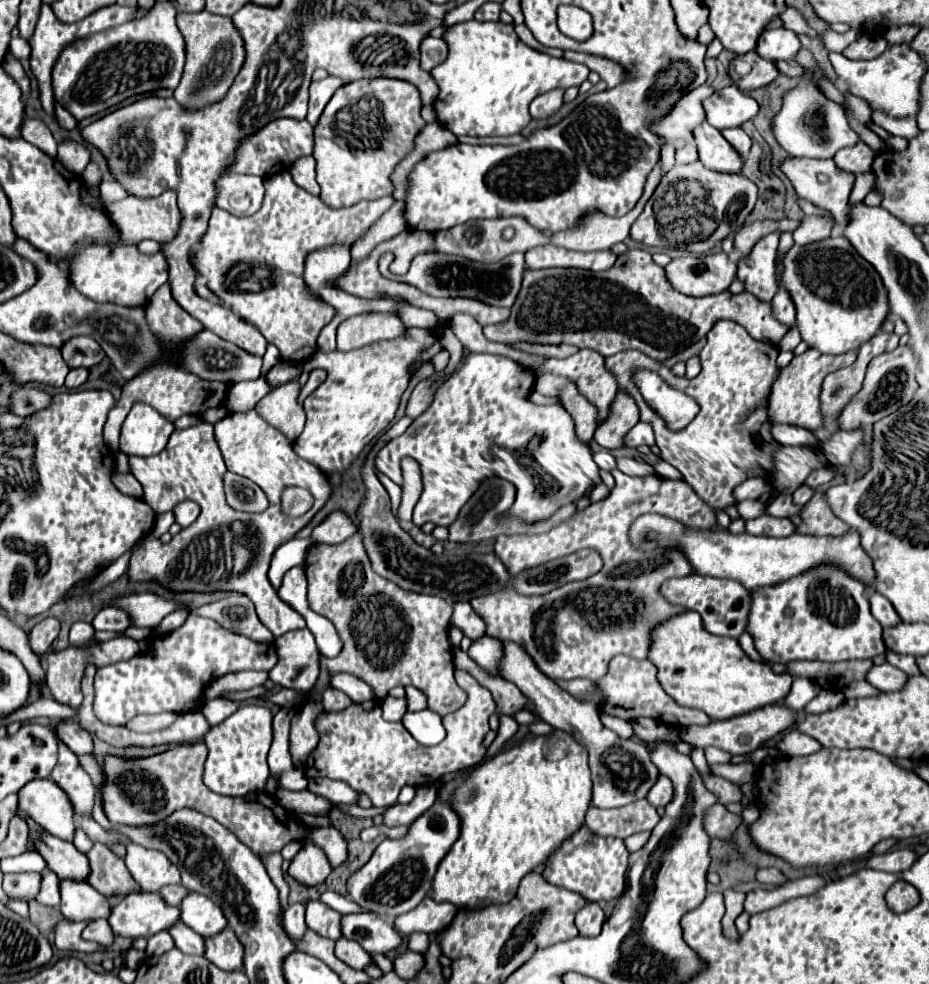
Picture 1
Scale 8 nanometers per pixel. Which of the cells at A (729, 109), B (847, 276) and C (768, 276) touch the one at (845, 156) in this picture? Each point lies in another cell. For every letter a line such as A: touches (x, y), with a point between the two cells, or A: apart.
A: apart
B: apart
C: apart

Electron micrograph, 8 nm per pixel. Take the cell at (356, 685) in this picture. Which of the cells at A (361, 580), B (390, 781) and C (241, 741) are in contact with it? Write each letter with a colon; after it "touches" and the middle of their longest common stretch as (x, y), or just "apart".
A: touches (352, 675)
B: touches (362, 701)
C: apart

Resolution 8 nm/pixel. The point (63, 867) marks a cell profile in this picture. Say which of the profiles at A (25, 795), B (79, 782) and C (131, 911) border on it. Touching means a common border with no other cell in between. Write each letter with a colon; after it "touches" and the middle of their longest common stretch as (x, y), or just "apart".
A: touches (57, 837)
B: apart
C: apart

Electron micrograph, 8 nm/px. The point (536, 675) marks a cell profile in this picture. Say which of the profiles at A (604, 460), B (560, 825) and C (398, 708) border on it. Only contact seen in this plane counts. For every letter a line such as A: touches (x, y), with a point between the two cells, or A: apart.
A: apart
B: touches (587, 758)
C: apart

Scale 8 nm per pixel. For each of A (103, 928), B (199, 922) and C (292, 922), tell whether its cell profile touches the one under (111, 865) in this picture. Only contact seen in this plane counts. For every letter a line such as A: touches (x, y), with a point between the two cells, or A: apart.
A: apart
B: apart
C: apart

